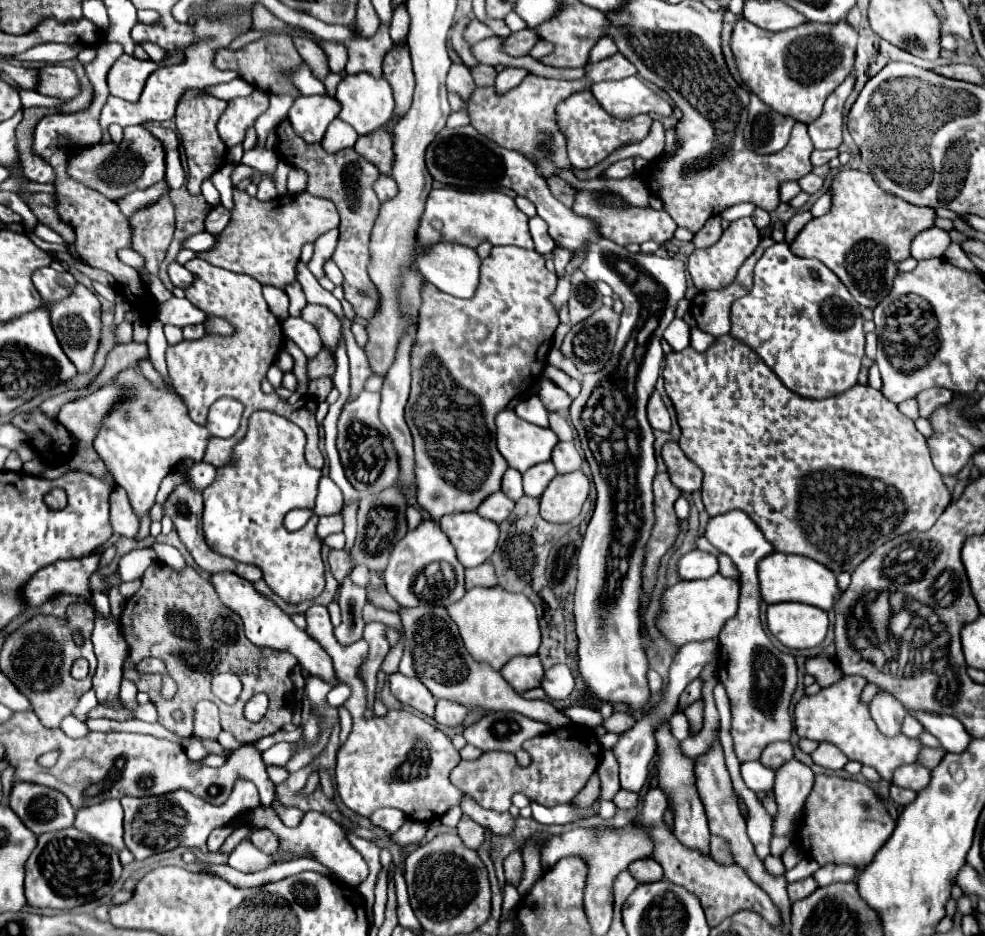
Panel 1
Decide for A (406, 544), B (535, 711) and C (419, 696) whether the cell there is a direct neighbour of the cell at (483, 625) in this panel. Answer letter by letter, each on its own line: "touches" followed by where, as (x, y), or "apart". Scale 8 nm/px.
A: touches (457, 601)
B: touches (464, 646)
C: apart

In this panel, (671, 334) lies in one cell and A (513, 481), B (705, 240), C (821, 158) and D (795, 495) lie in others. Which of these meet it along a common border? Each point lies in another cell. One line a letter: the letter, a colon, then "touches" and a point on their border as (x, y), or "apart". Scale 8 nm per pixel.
A: apart
B: apart
C: apart
D: touches (681, 349)

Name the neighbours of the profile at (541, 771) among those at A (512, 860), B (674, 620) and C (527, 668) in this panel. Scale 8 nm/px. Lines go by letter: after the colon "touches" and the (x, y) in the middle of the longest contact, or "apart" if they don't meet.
A: apart
B: apart
C: apart

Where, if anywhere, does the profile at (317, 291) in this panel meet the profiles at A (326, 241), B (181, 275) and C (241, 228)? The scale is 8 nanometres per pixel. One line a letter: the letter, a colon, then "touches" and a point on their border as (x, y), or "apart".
A: touches (311, 272)
B: apart
C: touches (294, 269)

